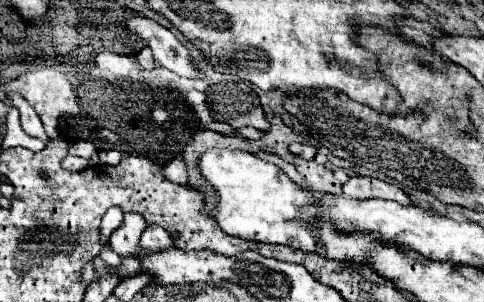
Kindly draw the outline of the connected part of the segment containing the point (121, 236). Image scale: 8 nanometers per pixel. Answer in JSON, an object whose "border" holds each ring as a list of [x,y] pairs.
{"border":[[[125,213],[123,223],[109,237],[109,245],[117,255],[127,257],[139,253],[139,225],[145,225],[139,213]]]}

